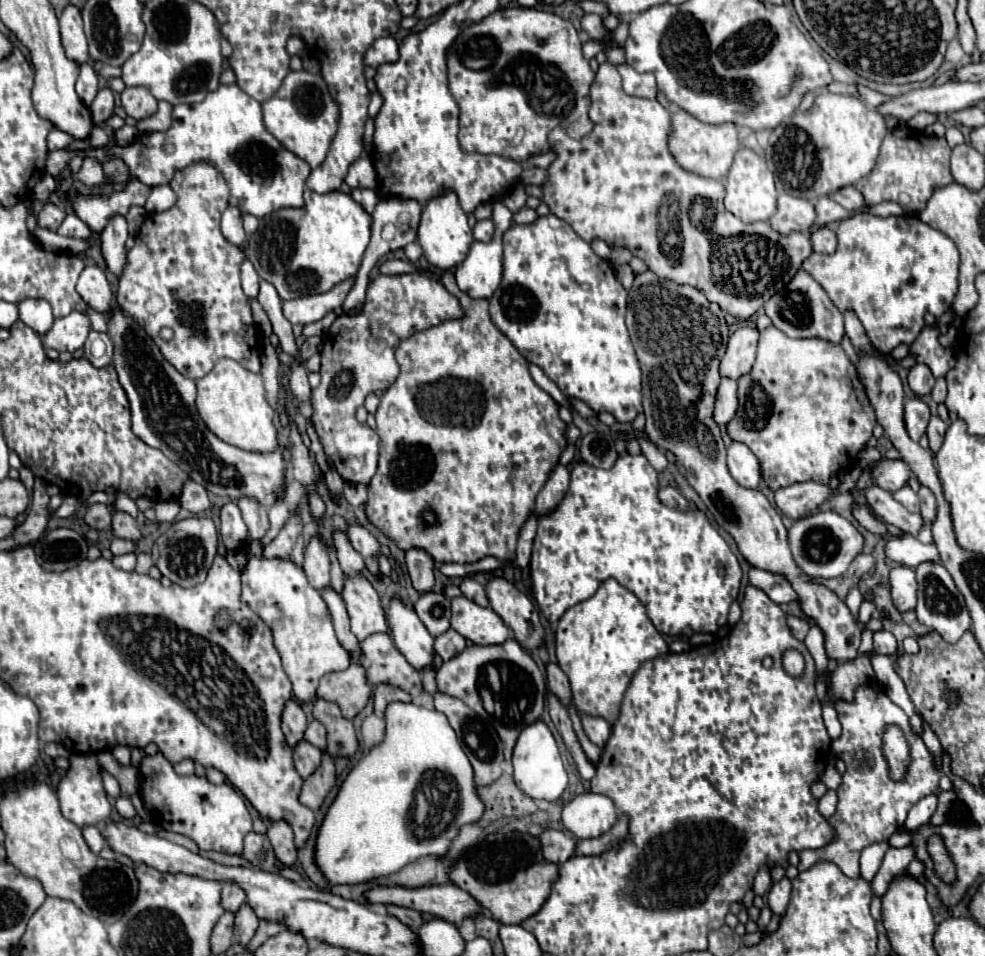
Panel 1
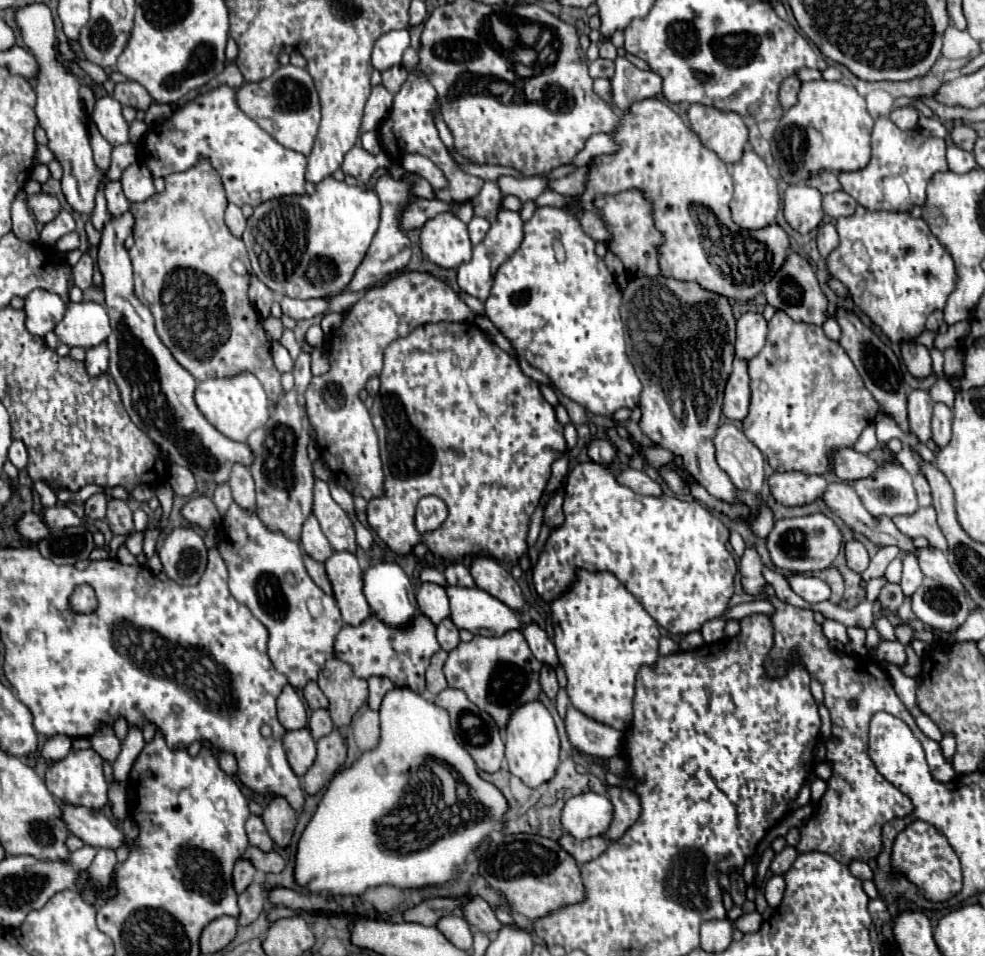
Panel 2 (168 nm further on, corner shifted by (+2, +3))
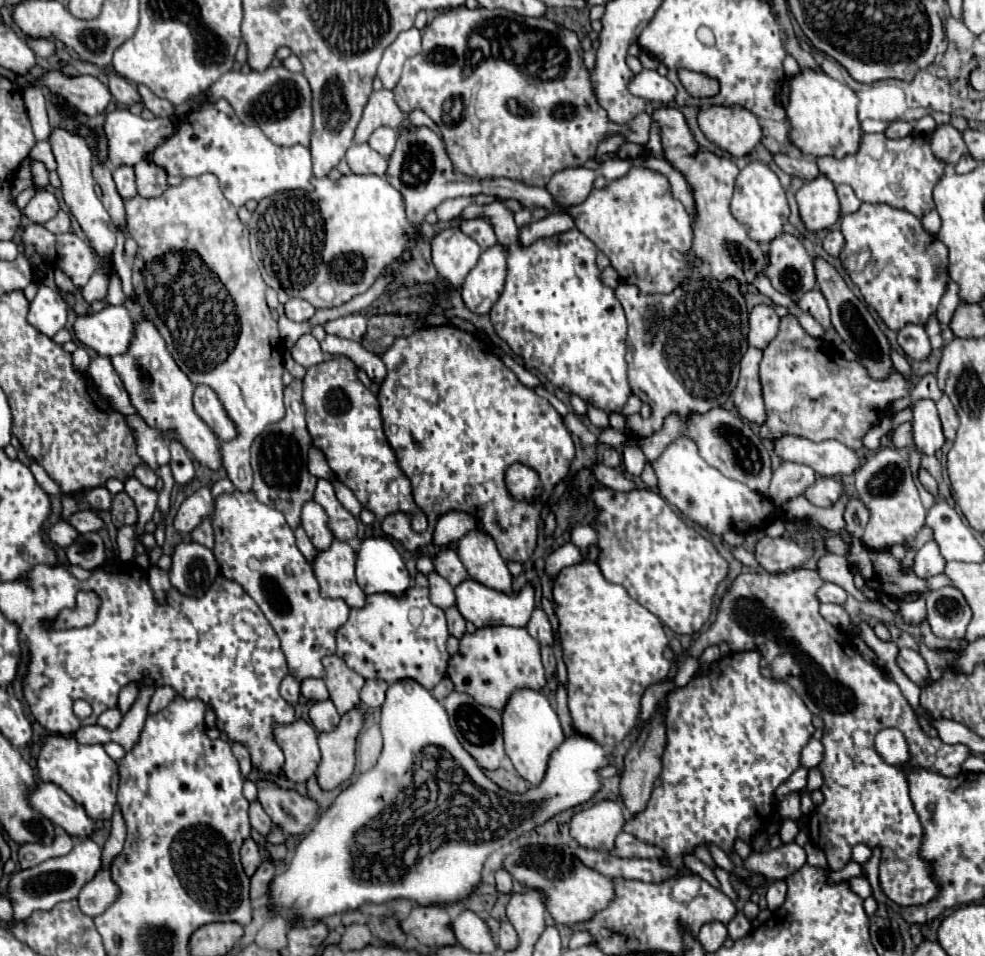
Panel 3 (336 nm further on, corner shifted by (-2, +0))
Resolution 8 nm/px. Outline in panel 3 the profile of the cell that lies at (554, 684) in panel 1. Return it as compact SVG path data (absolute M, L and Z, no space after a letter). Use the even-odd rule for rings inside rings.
M535 608L531 614L531 620L527 622L527 632L539 642L539 644L553 644L553 628L549 624L547 614L543 608Z

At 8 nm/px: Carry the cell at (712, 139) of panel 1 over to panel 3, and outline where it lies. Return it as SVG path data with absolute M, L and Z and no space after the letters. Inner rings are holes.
M711 106L699 112L699 128L721 150L739 158L761 142L757 116L741 106Z

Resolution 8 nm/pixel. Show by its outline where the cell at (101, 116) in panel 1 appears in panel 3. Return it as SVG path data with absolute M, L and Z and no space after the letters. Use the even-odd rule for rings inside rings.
M113 110L113 112L109 112L107 120L105 120L105 126L103 126L103 132L107 136L107 146L109 146L107 158L109 158L111 166L115 166L115 168L121 166L121 164L135 166L137 162L147 158L155 150L155 146L165 142L175 132L175 126L177 126L177 120L173 116L171 118L143 120L141 116L131 114L129 110Z

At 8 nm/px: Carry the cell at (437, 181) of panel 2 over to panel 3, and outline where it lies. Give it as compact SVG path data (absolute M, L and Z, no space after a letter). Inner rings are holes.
M493 202L493 204L489 204L489 206L477 206L477 204L473 204L473 206L465 208L461 216L463 216L463 218L481 216L481 218L489 220L491 226L493 226L493 230L495 230L495 234L497 234L497 242L507 250L507 276L505 276L505 288L503 288L501 298L495 302L495 306L493 306L491 312L489 312L491 324L493 324L493 328L495 328L495 332L499 334L499 338L505 340L505 342L509 344L509 348L511 348L517 356L523 358L523 362L525 362L527 368L535 368L537 372L545 374L547 380L553 382L555 386L559 386L561 390L565 390L565 392L569 392L569 394L581 396L585 402L591 402L593 406L605 410L607 414L609 414L609 412L621 412L621 408L625 406L627 398L631 396L631 388L629 388L629 382L627 382L627 362L625 362L627 322L625 322L625 312L623 312L619 300L615 298L613 290L607 288L607 286L603 286L603 282L599 280L599 268L597 268L597 264L595 264L595 256L597 256L595 244L593 244L585 234L581 234L577 228L573 228L573 230L569 230L569 232L565 232L565 234L551 236L551 238L541 238L541 240L537 240L535 244L523 248L523 246L519 244L519 228L517 228L517 224L515 224L515 220L513 220L513 212L509 212L501 202Z

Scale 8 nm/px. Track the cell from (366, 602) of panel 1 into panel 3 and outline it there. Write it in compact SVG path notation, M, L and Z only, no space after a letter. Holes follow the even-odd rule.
M333 540L327 550L317 550L315 562L311 562L315 578L319 582L321 594L329 598L343 598L351 608L361 608L365 602L365 594L355 582L355 550L341 540Z

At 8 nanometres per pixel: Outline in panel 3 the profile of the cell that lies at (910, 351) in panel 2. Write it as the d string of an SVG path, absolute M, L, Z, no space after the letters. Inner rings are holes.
M907 324L899 330L899 346L913 360L925 360L931 352L929 336L927 336L925 328L919 324Z

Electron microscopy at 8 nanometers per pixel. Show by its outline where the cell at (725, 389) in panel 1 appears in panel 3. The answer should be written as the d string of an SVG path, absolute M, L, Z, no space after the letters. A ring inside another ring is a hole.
M749 348L741 360L741 376L733 392L733 402L737 412L753 424L763 424L767 420L761 382L759 382L759 362L763 352L759 348Z

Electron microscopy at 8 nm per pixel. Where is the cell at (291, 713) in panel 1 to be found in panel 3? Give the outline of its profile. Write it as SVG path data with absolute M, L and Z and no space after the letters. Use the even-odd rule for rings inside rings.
M287 674L285 678L283 678L283 682L281 682L281 696L289 702L289 704L297 704L297 700L299 700L299 696L301 696L301 692L299 692L299 680L297 678L293 678L291 674Z

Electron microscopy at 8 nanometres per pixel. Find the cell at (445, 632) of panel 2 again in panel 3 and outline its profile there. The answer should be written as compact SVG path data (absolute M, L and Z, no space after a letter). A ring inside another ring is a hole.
M449 606L445 610L447 614L447 626L449 626L449 634L455 638L461 638L465 634L465 618L459 614L457 606Z

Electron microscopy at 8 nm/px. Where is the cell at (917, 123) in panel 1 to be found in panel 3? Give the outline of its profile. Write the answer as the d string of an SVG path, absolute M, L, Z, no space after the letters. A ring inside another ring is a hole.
M891 122L887 128L885 128L885 136L887 138L905 138L913 132L913 126L909 122Z

